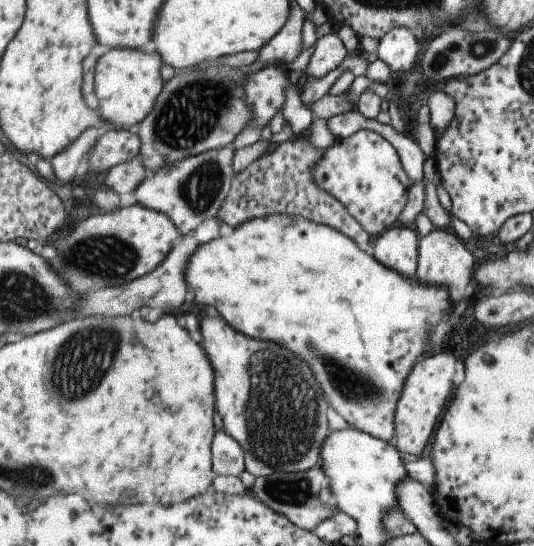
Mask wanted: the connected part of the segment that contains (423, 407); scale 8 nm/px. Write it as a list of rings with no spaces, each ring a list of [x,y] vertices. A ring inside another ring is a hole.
[[[428,353],[413,364],[405,378],[393,416],[395,448],[400,454],[418,457],[428,444],[448,398],[452,396],[452,376],[456,359],[450,353]]]

